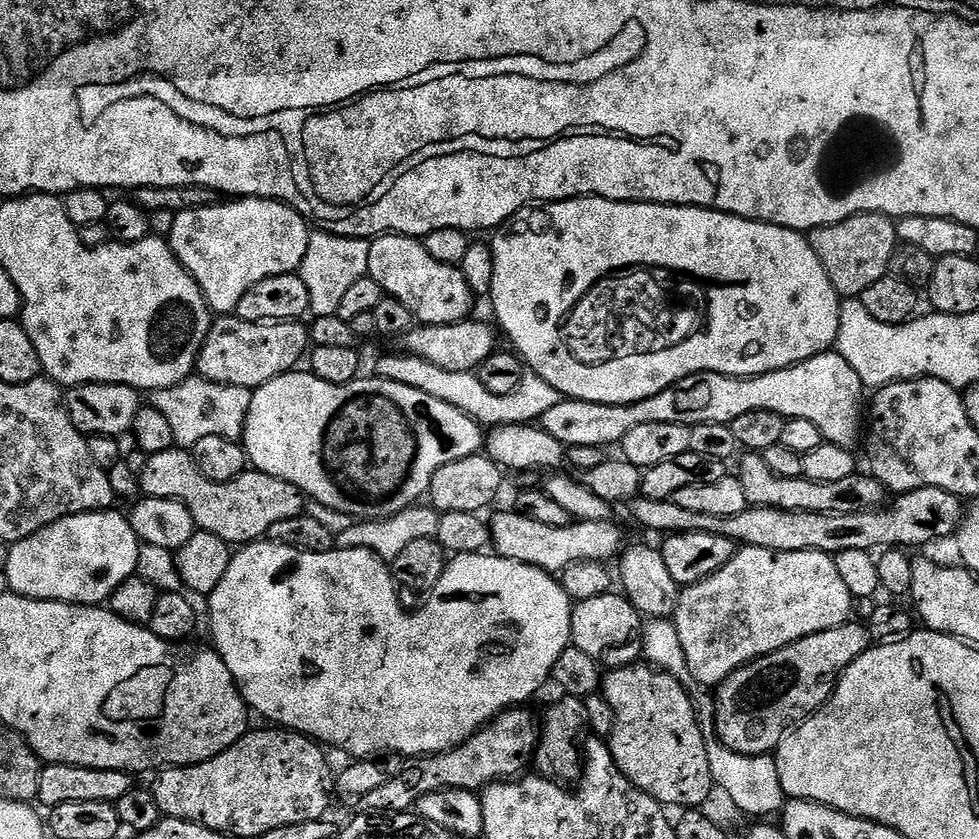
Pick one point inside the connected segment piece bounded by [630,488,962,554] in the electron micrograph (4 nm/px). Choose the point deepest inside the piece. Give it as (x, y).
(917, 517)

